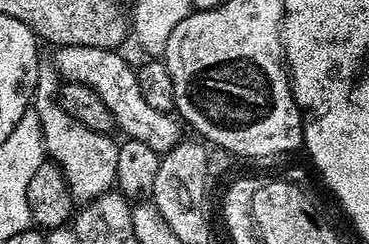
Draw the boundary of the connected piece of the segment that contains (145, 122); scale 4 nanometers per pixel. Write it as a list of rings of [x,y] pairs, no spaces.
[[[67,45],[54,50],[53,63],[62,76],[62,80],[71,83],[82,83],[95,93],[99,93],[99,101],[107,105],[116,130],[122,131],[125,139],[143,141],[143,145],[151,145],[158,153],[170,151],[182,142],[182,124],[168,111],[160,111],[147,105],[143,93],[139,93],[139,81],[134,64],[128,63],[120,54],[120,50],[95,49],[85,45]]]

